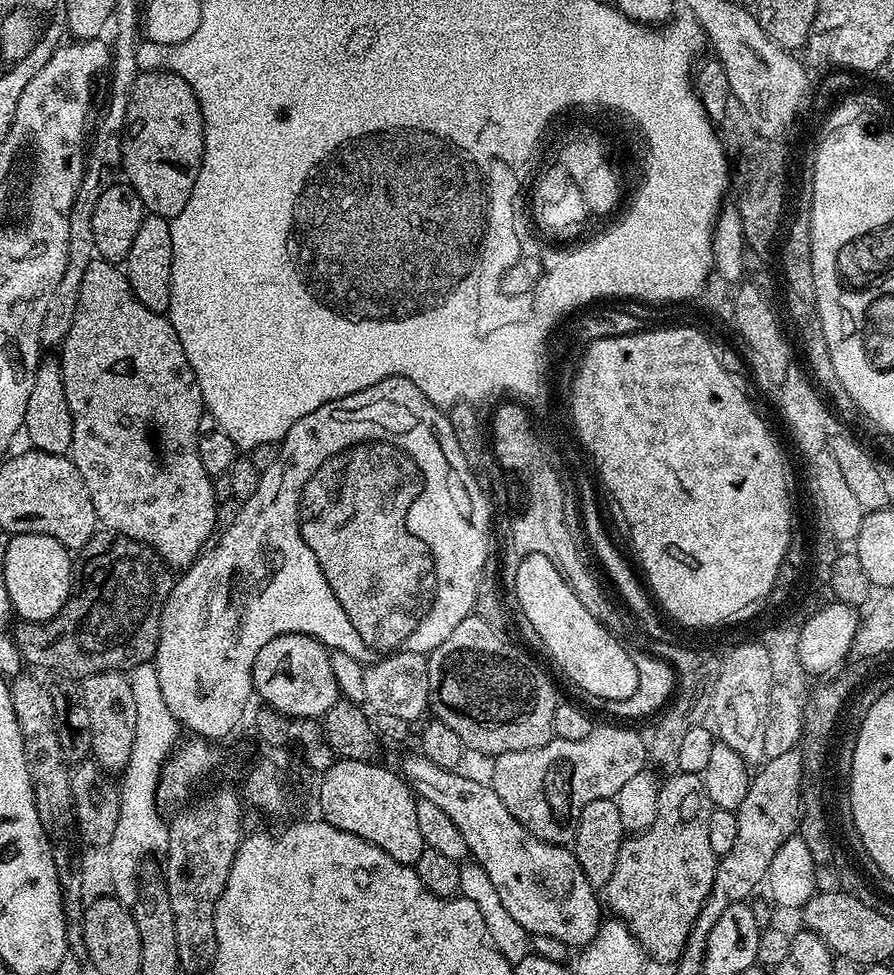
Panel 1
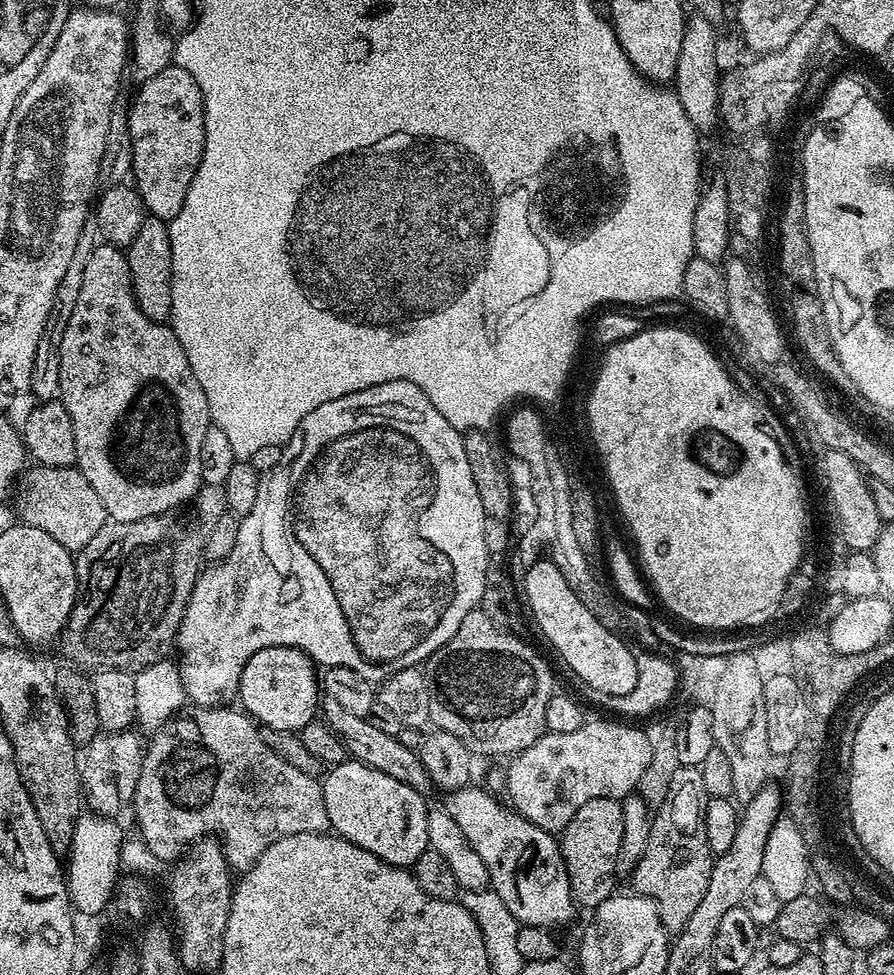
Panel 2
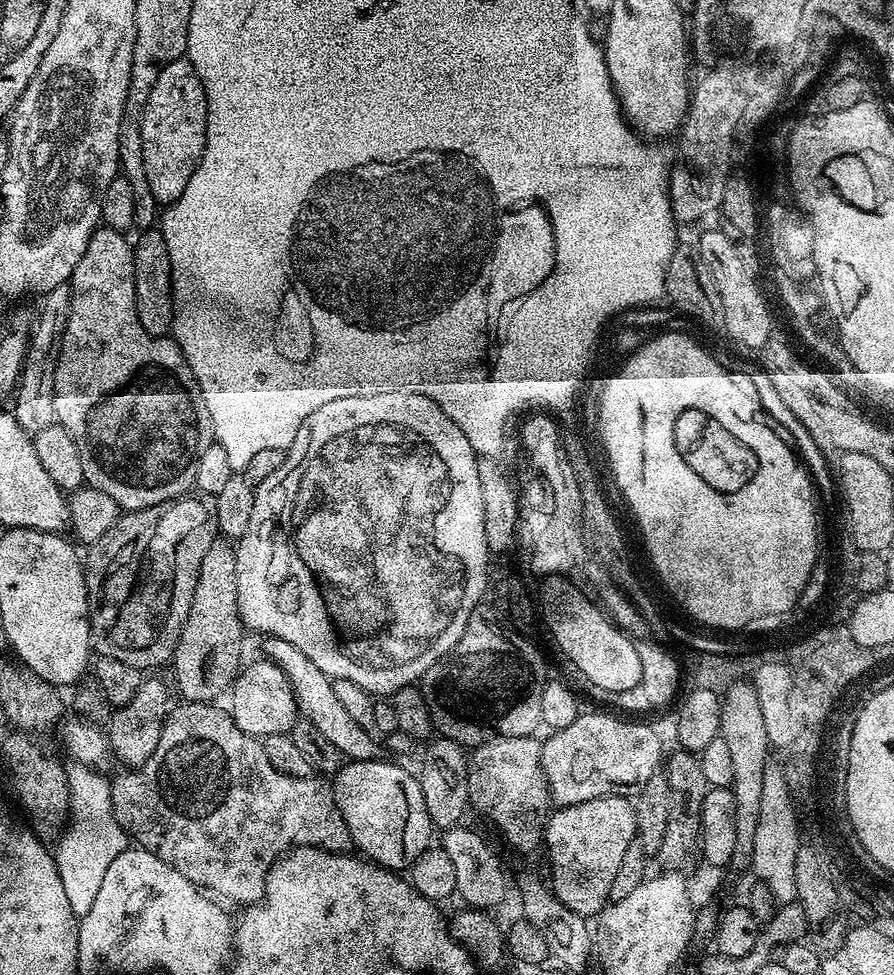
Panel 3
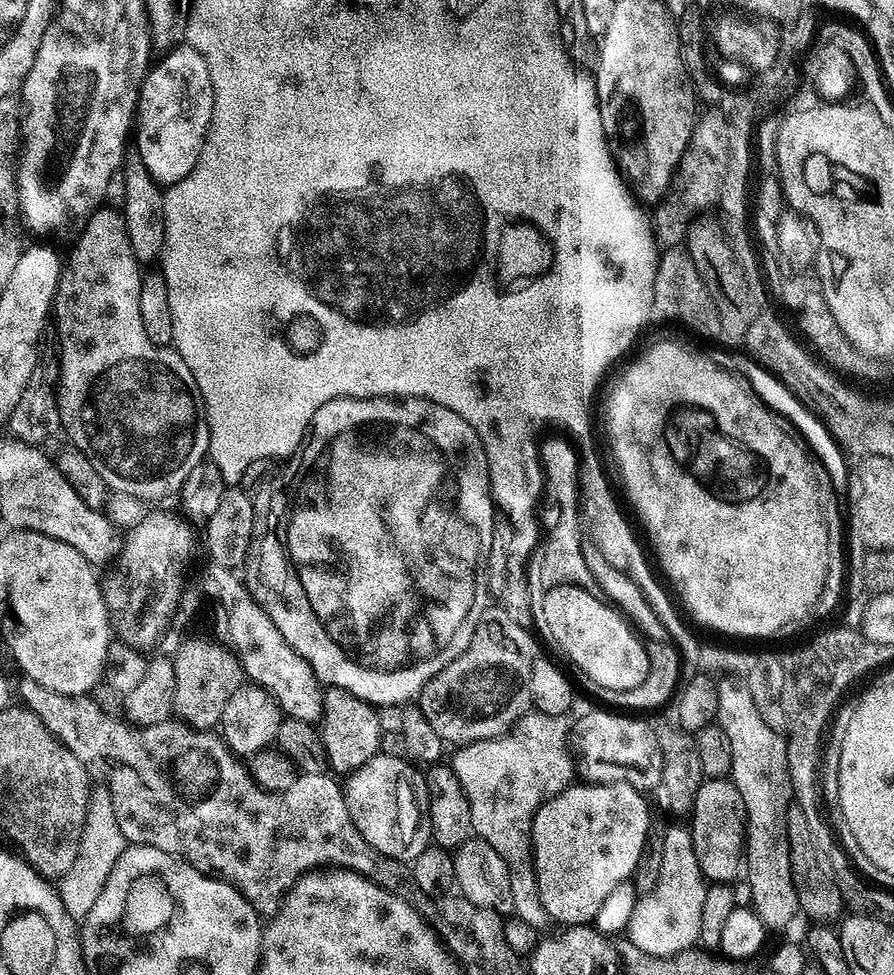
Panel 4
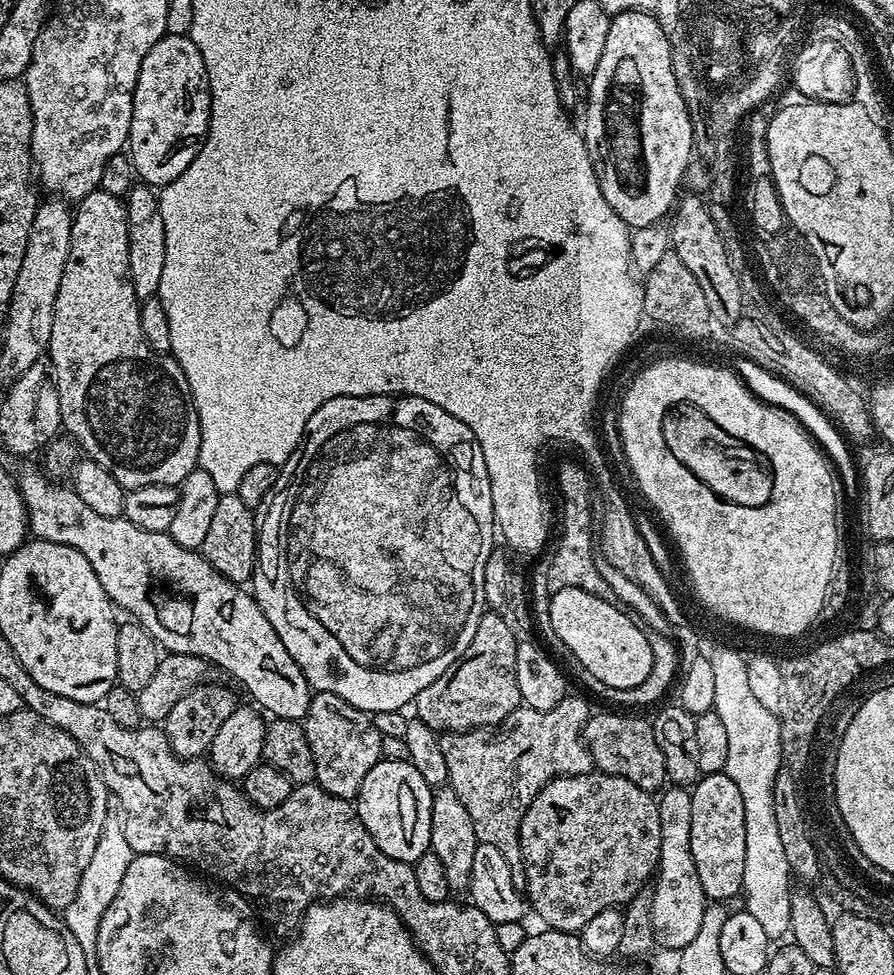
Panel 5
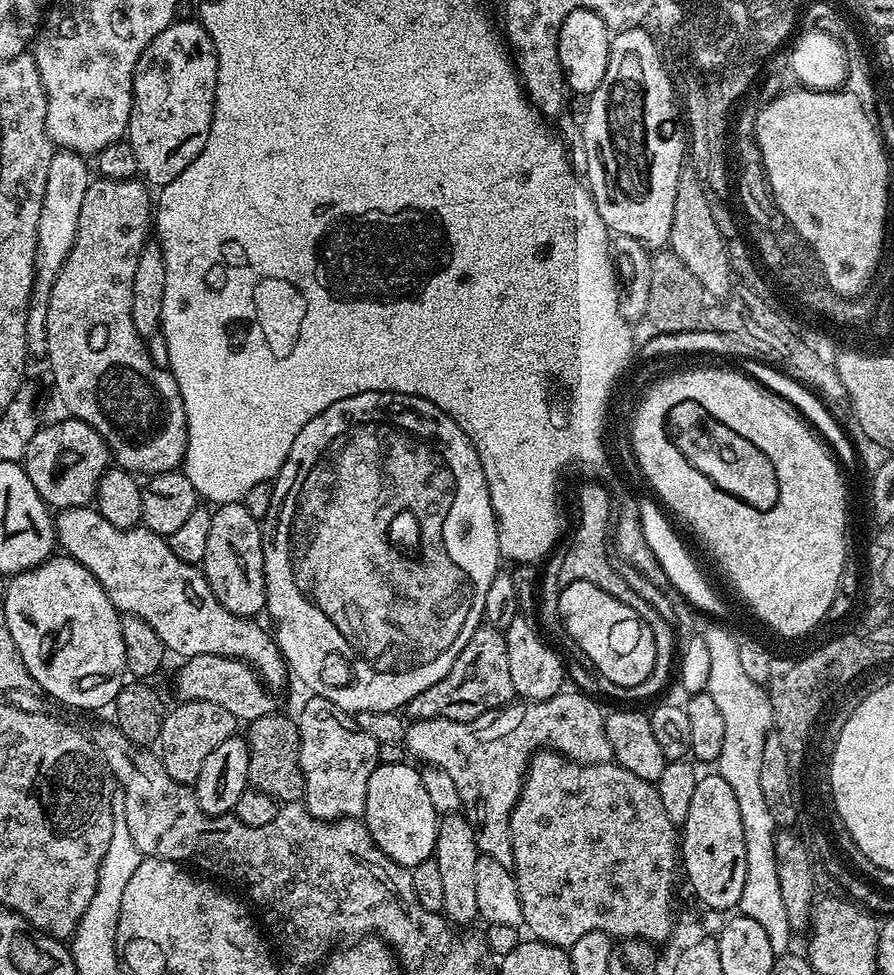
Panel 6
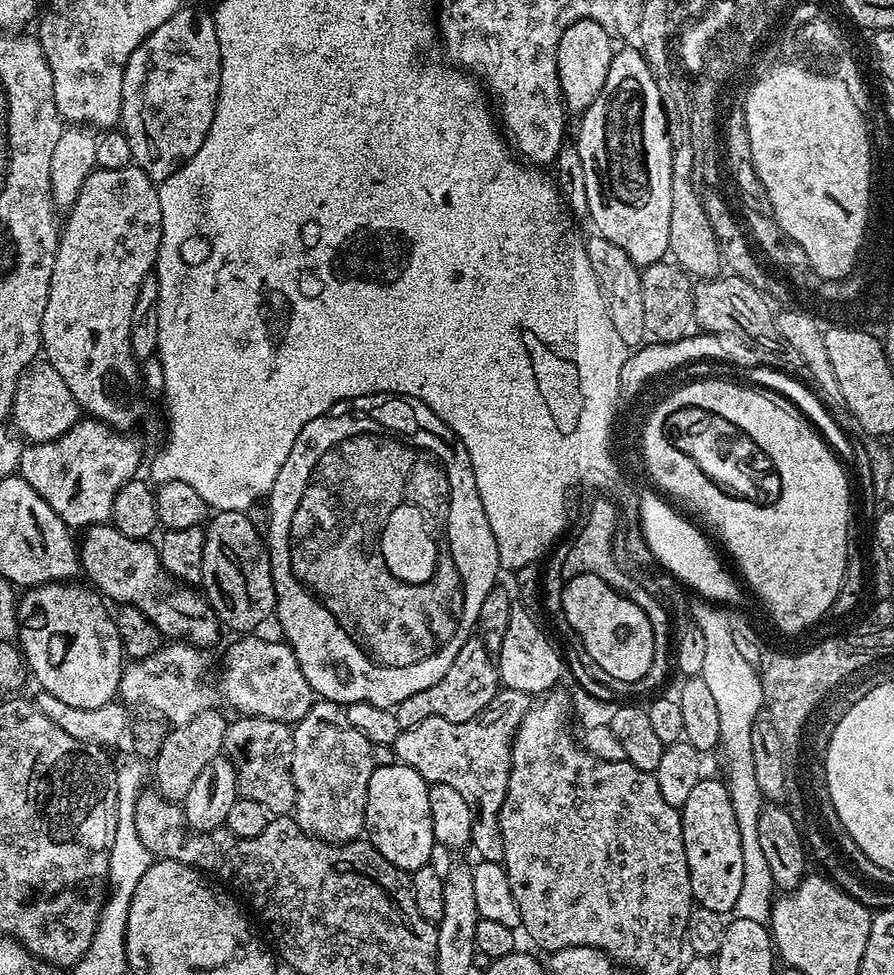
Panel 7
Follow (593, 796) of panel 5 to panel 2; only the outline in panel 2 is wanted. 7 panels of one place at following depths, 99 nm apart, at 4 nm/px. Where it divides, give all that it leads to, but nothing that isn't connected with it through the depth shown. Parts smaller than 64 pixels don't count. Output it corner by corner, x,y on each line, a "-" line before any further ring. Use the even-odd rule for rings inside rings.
594,798
570,818
570,822
559,833
560,853
564,869
570,878
572,896
581,909
596,908
617,891
616,863
618,846
622,846
622,803
610,798

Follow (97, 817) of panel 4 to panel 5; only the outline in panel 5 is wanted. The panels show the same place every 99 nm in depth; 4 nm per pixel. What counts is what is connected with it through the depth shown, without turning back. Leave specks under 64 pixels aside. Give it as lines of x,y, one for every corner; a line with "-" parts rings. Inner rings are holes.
109,810
104,819
102,834
98,838
98,846
94,846
94,855
90,857
90,863
86,870
82,870
82,882
78,882
78,890
70,902
62,910
64,924
78,938
82,950
86,954
96,951
98,942
98,926
102,922
102,914
114,902
114,894
118,894
118,886
122,886
122,878
126,875
126,869
130,867
133,852
130,850
130,842
126,842
126,830
121,813

